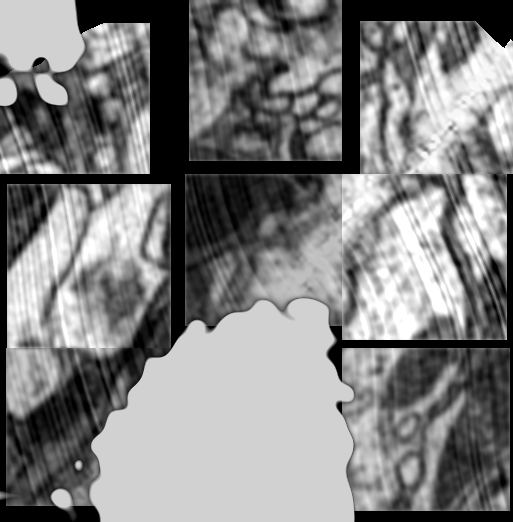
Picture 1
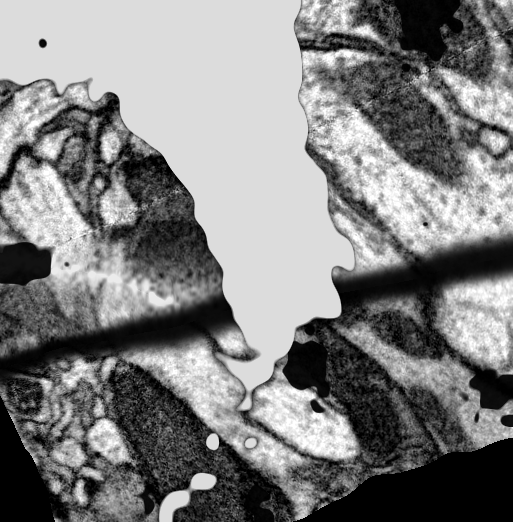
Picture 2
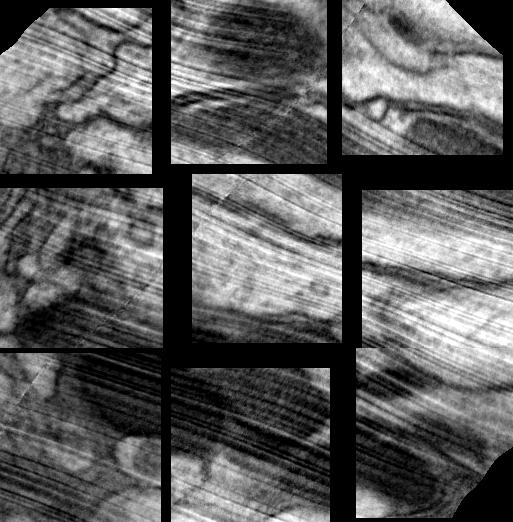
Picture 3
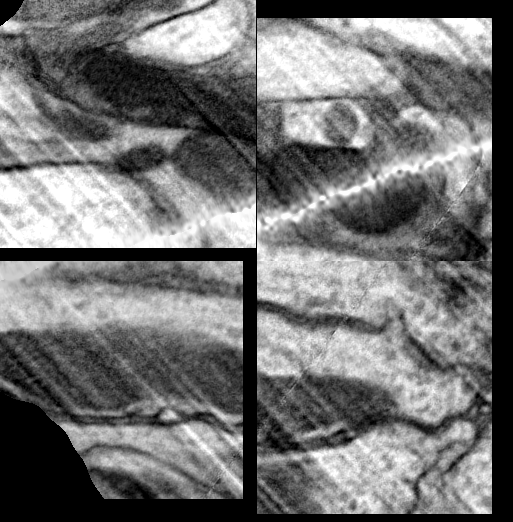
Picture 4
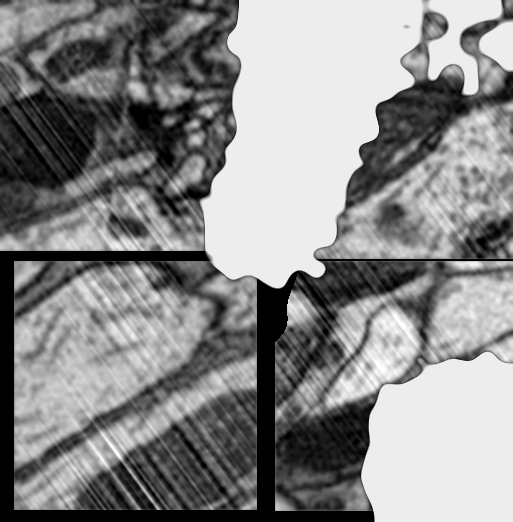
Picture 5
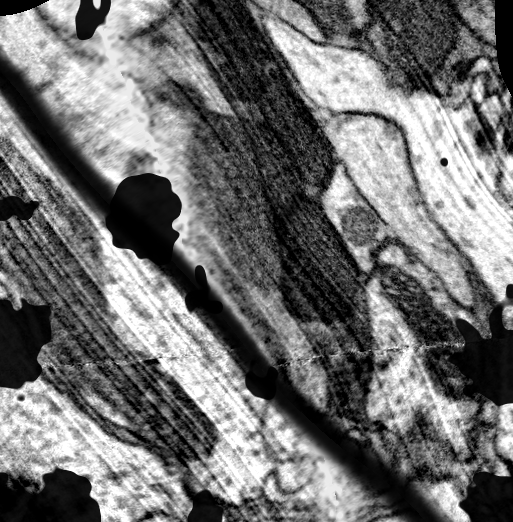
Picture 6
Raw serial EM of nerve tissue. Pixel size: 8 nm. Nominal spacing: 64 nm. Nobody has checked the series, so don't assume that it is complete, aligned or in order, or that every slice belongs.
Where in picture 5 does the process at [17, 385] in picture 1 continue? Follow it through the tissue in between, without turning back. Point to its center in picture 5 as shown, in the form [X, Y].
[392, 345]

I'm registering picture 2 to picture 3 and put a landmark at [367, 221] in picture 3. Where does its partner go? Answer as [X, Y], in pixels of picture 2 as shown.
[431, 201]

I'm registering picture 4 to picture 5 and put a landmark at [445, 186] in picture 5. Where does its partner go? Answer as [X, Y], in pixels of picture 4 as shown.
[339, 483]

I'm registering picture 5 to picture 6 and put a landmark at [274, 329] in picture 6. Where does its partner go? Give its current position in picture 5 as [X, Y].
[78, 193]

